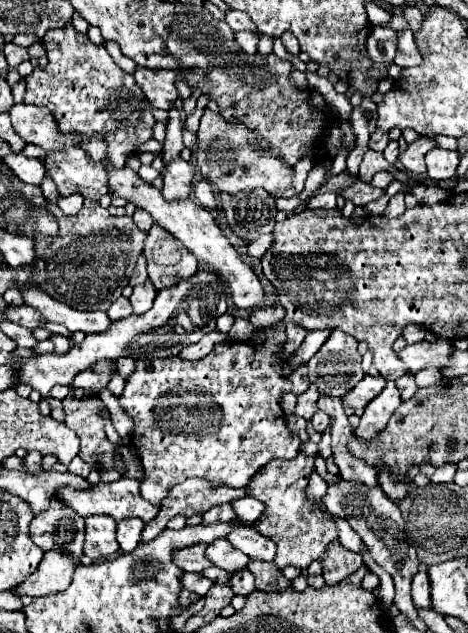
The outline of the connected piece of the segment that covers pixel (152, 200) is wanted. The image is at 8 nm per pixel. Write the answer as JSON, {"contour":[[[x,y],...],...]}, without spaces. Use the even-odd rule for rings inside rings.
{"contour":[[[106,166],[106,172],[108,172],[108,182],[110,182],[110,196],[120,196],[126,202],[134,204],[136,208],[142,208],[142,210],[150,212],[154,216],[154,222],[158,222],[172,236],[182,240],[184,246],[198,258],[200,264],[210,266],[218,274],[222,274],[222,278],[228,282],[228,286],[232,290],[232,300],[234,300],[234,304],[238,308],[254,308],[254,306],[262,304],[262,300],[266,298],[262,282],[258,280],[254,270],[248,264],[242,262],[242,258],[232,248],[232,244],[228,242],[224,232],[218,228],[214,216],[206,208],[198,206],[192,200],[186,200],[186,202],[172,200],[172,202],[168,202],[158,188],[154,188],[150,182],[142,180],[138,176],[138,172],[134,172],[132,168],[112,168],[112,166]]]}

